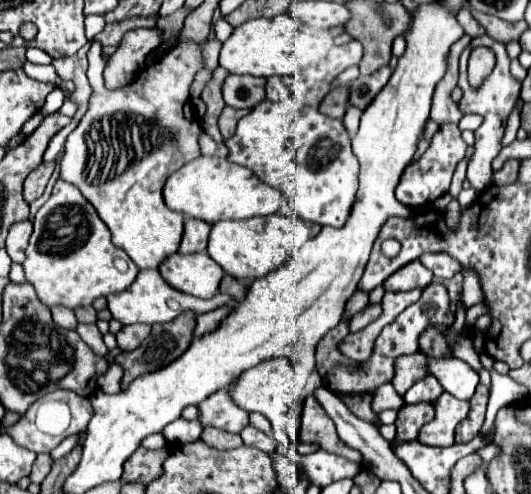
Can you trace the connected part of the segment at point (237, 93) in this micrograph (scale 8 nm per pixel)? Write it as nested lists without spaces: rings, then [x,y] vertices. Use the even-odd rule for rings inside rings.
[[[228,75],[222,93],[228,107],[234,109],[252,109],[264,97],[266,79],[262,77],[242,77],[242,75]]]

